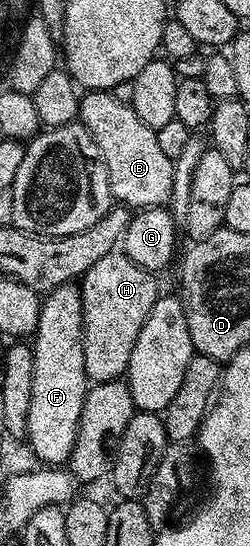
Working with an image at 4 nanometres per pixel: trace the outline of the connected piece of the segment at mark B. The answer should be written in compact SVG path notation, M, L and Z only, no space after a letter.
M88 91L79 98L78 121L86 127L104 160L113 202L132 211L167 206L174 187L173 160L161 152L157 130L142 123L131 105L115 99L111 91Z

